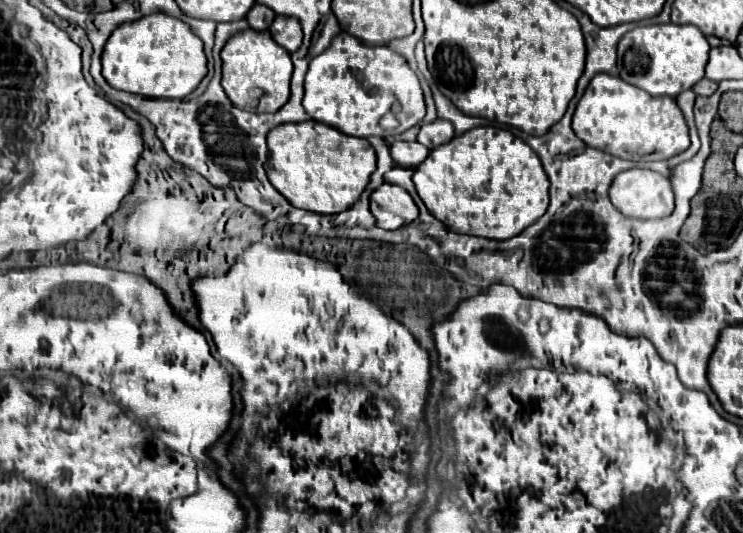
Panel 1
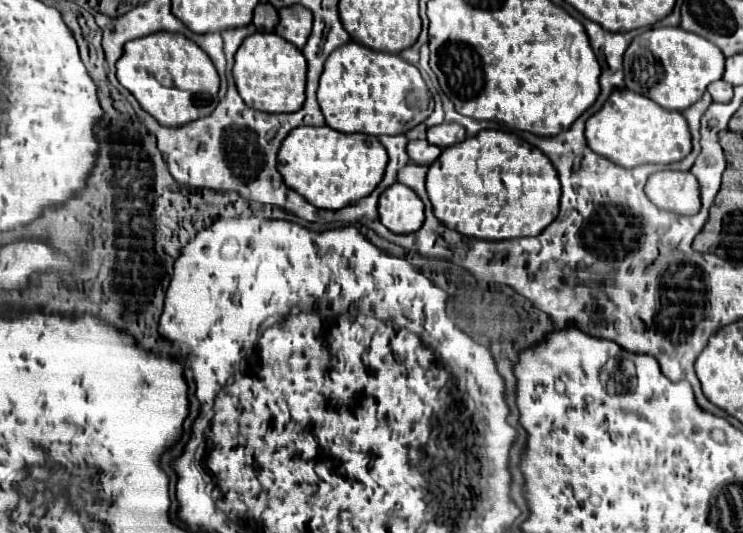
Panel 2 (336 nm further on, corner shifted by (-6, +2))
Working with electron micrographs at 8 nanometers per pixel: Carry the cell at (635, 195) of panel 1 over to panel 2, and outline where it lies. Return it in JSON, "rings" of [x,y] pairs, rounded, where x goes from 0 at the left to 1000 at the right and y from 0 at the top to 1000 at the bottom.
{"rings":[[[883,323],[872,334],[869,364],[886,390],[910,402],[937,402],[945,386],[942,345],[931,323]]]}

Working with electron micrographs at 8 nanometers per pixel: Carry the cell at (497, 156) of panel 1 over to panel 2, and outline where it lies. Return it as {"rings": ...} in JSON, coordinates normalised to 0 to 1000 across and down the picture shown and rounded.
{"rings":[[[649,244],[614,274],[595,281],[592,296],[579,311],[573,356],[584,386],[584,405],[603,428],[643,450],[686,450],[703,443],[724,443],[748,405],[754,379],[754,341],[743,304],[721,281],[721,274],[689,248]]]}

